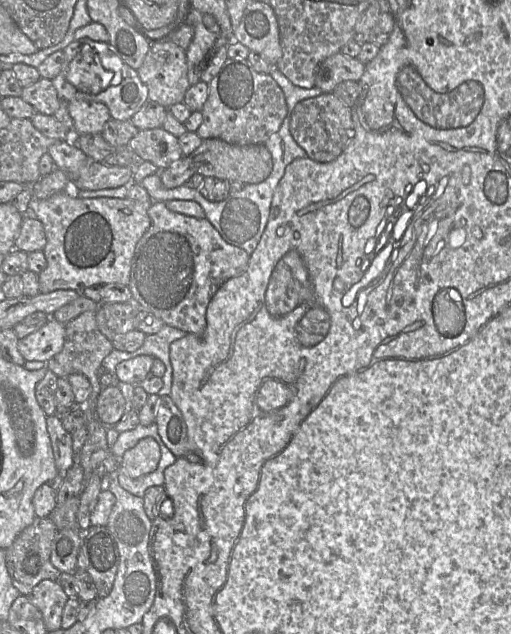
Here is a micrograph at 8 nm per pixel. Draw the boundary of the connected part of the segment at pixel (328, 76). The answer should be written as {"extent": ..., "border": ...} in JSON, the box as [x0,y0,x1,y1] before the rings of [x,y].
{"extent":[315,52,365,93],"border":[[[339,52],[318,63],[315,68],[315,86],[323,93],[330,93],[341,82],[359,81],[364,70],[365,64],[357,57]]]}

